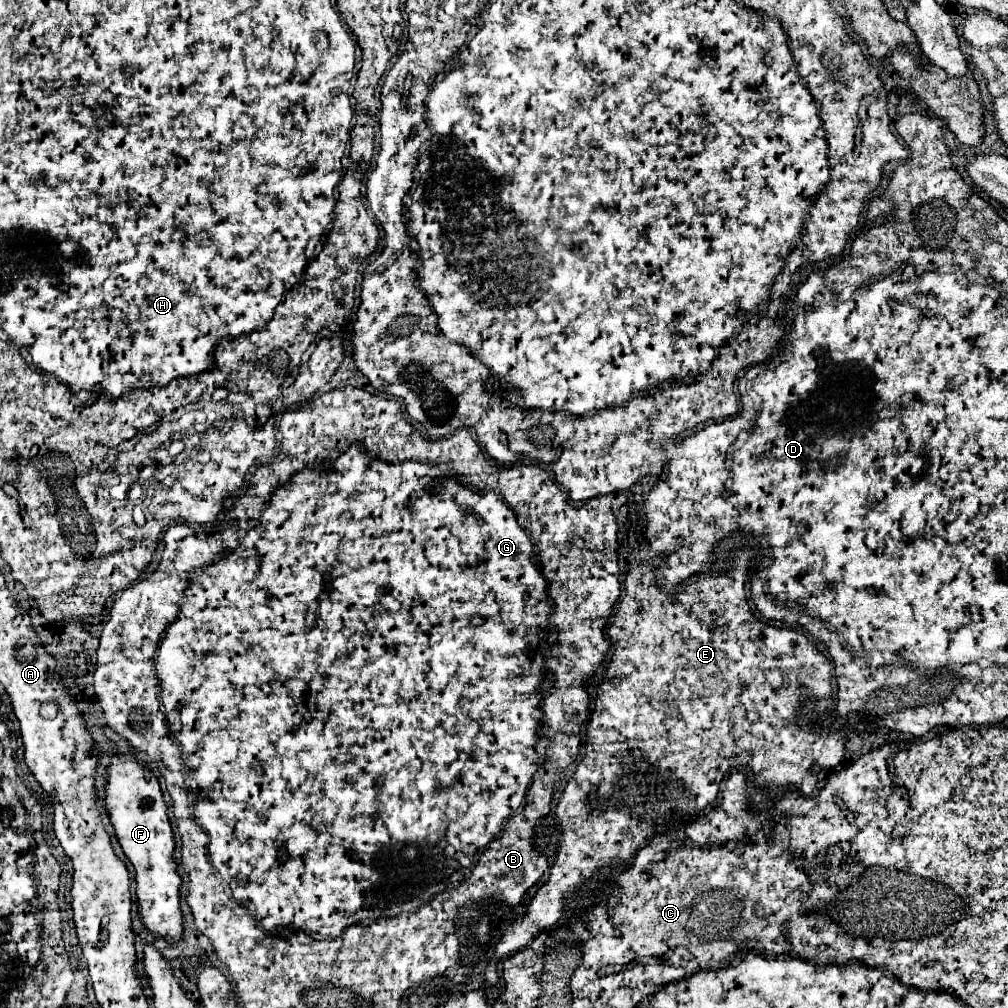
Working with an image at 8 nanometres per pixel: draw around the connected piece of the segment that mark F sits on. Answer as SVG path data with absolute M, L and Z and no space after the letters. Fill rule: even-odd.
M130 756L110 758L110 768L108 768L108 786L106 786L106 806L110 810L110 820L116 828L118 842L126 854L126 858L132 862L136 870L136 896L138 896L138 918L144 922L144 928L150 930L154 936L162 936L170 946L182 940L182 910L180 910L180 886L182 878L176 868L174 860L174 834L170 828L170 820L166 814L166 804L160 792L158 778L148 776L142 764L136 764Z

